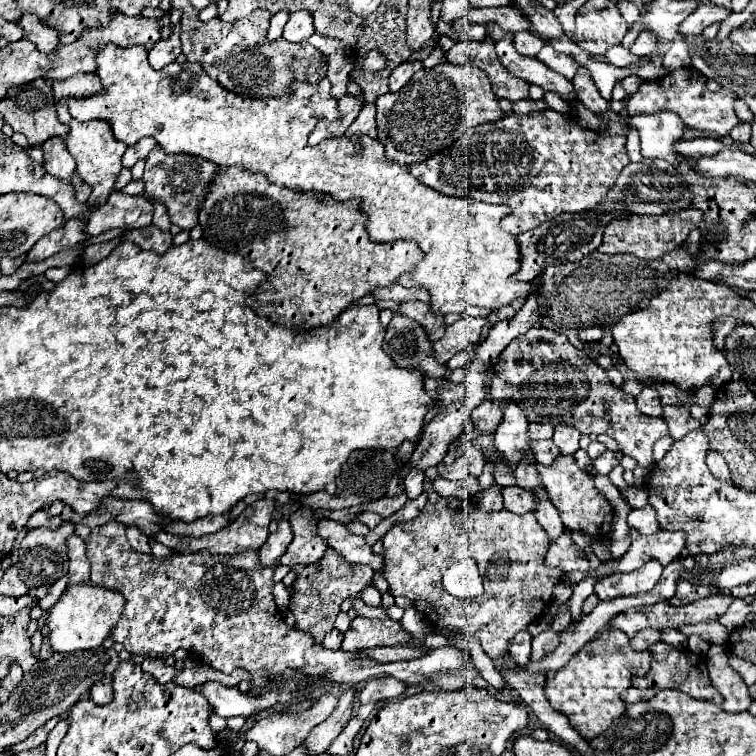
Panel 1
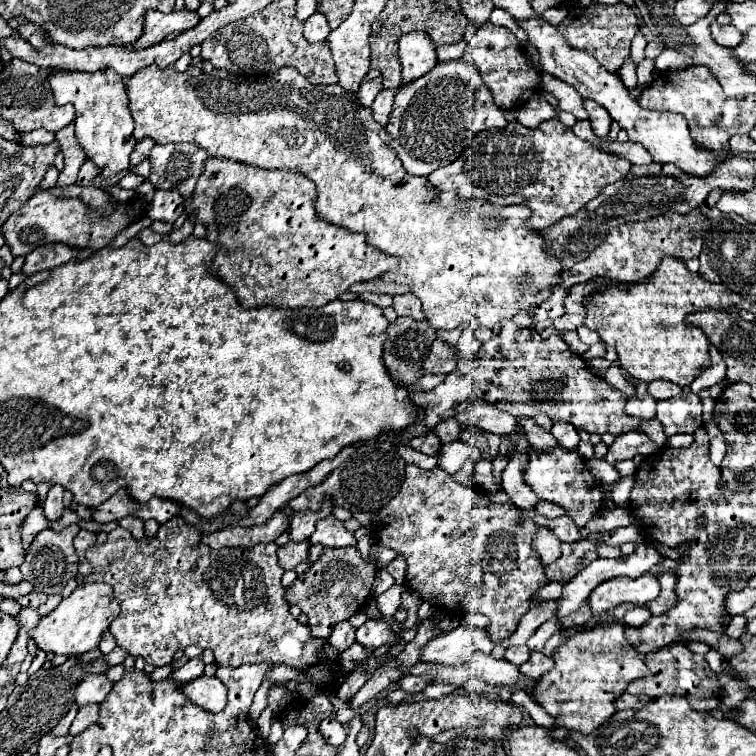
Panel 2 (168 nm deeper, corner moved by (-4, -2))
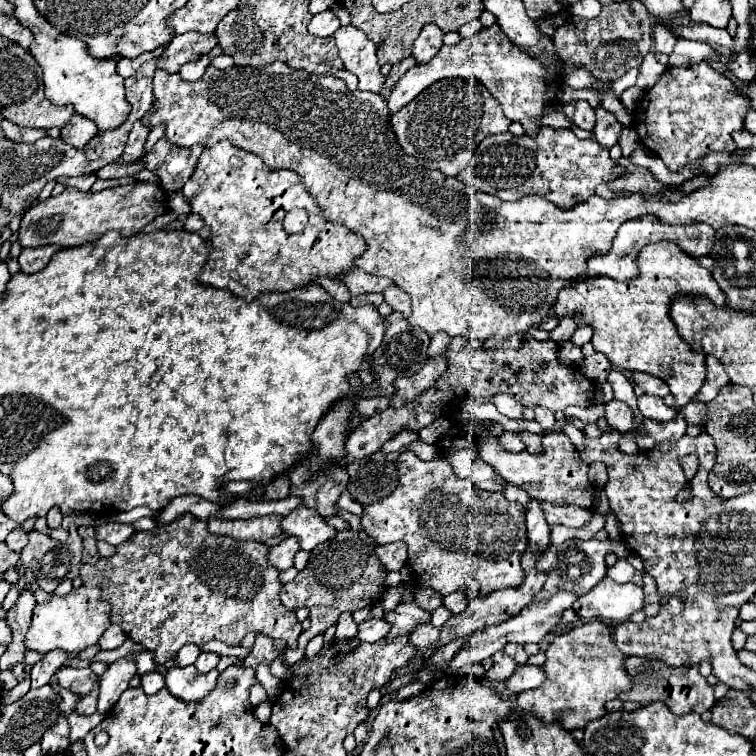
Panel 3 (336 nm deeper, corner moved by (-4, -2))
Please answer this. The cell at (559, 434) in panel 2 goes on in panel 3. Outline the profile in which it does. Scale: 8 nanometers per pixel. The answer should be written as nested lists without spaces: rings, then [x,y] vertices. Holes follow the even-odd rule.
[[[534,408],[534,420],[548,432],[556,428],[556,418],[548,408]]]

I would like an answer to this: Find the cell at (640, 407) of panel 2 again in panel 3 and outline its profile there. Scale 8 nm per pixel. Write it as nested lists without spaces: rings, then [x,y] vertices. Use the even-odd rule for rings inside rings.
[[[612,400],[606,404],[604,408],[604,416],[606,416],[606,422],[610,428],[614,430],[620,430],[620,432],[628,432],[632,426],[634,426],[634,416],[632,416],[632,410],[620,402],[620,400]]]

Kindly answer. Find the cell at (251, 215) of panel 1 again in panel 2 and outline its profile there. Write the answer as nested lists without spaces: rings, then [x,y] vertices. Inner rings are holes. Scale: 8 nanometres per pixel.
[[[208,158],[206,160],[206,168],[204,168],[204,174],[200,176],[198,184],[196,184],[196,190],[194,190],[194,196],[186,202],[190,210],[196,212],[196,218],[200,224],[206,226],[206,238],[216,242],[216,244],[222,244],[224,246],[224,282],[234,290],[234,294],[238,296],[240,304],[244,308],[262,308],[262,306],[276,306],[276,308],[320,308],[336,298],[340,298],[340,294],[348,292],[348,288],[356,282],[364,282],[364,280],[376,280],[380,278],[382,274],[394,270],[400,262],[398,256],[388,256],[384,252],[378,252],[376,248],[372,248],[364,234],[356,234],[356,232],[350,232],[346,228],[336,228],[324,220],[320,220],[316,216],[316,210],[314,210],[314,198],[306,198],[306,192],[304,192],[304,184],[310,184],[310,180],[306,180],[304,176],[296,174],[296,172],[284,172],[284,170],[264,170],[264,168],[256,168],[256,166],[244,166],[240,162],[228,162],[228,160],[216,160],[216,158]]]

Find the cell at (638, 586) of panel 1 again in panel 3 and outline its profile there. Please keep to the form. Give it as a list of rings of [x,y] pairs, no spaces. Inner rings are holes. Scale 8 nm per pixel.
[[[610,578],[600,580],[596,588],[592,588],[588,594],[580,596],[572,610],[582,620],[610,620],[614,624],[620,624],[628,620],[636,610],[642,610],[644,606],[644,592],[638,584],[626,582],[614,582]]]

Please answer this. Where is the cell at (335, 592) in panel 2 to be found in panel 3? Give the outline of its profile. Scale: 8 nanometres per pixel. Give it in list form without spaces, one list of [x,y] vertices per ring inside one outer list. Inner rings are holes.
[[[342,530],[336,532],[332,540],[318,544],[308,560],[308,566],[298,572],[298,576],[284,584],[280,590],[280,600],[286,608],[298,610],[308,608],[312,628],[300,634],[298,646],[294,650],[286,650],[286,664],[294,664],[304,656],[306,644],[320,632],[326,632],[332,624],[336,624],[342,612],[356,612],[360,608],[372,606],[380,602],[382,594],[386,592],[386,574],[388,570],[376,556],[376,540],[368,536],[364,530]]]

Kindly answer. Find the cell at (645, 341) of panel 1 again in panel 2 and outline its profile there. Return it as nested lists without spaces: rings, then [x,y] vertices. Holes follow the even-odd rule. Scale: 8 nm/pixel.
[[[662,260],[660,268],[640,284],[630,288],[606,288],[588,300],[586,304],[586,326],[600,334],[602,342],[614,346],[620,358],[620,368],[626,370],[628,376],[636,378],[638,382],[652,382],[652,380],[670,380],[674,384],[686,386],[692,384],[702,368],[710,366],[708,354],[708,338],[700,328],[686,324],[686,310],[702,310],[704,300],[708,300],[708,282],[702,280],[698,274],[690,272],[682,260]]]

